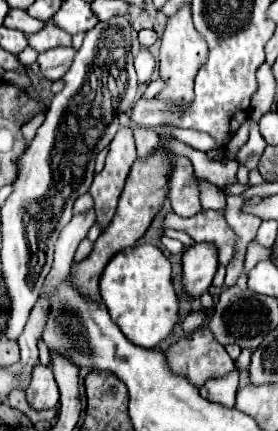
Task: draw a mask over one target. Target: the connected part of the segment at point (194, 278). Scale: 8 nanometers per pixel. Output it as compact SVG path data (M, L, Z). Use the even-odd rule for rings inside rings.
M200 242L190 246L182 254L182 282L190 296L198 298L208 286L218 270L218 250L210 242Z

